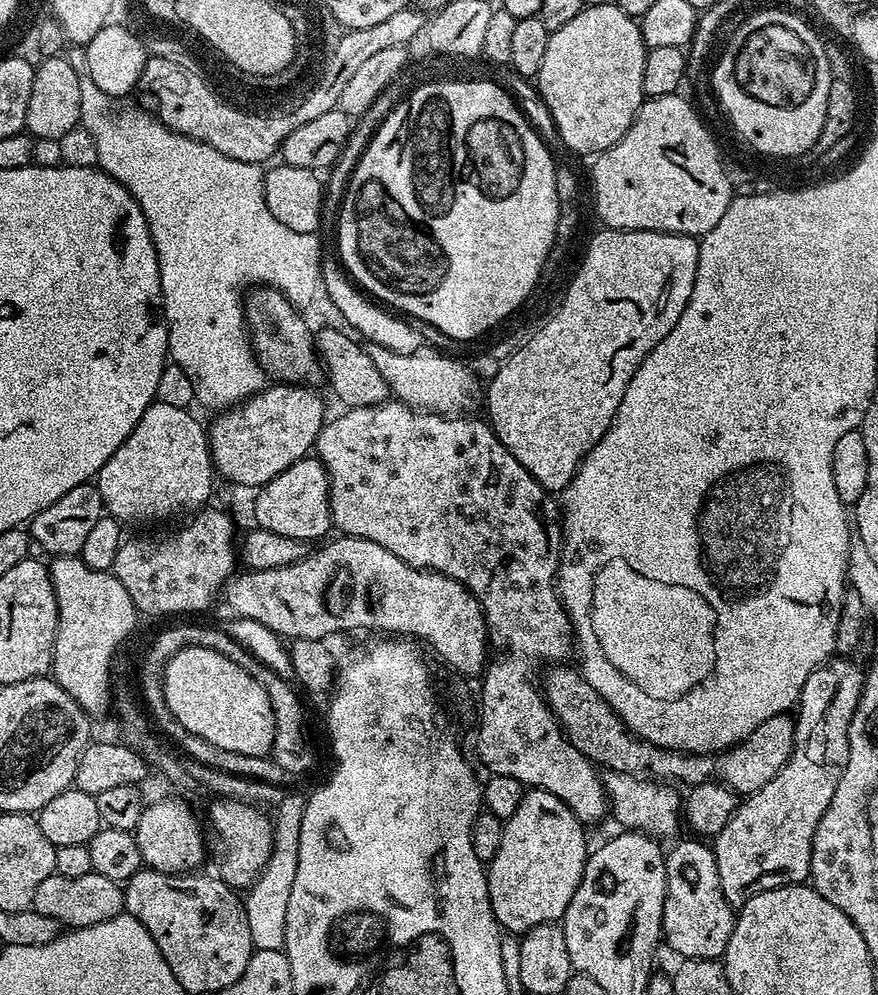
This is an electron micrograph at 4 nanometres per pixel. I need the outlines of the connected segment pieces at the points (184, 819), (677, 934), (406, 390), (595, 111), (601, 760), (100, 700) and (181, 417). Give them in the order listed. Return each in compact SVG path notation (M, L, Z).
M156 800L145 803L142 818L134 833L138 854L147 867L159 872L183 874L201 867L204 860L204 832L188 804L180 800Z
M691 839L674 845L672 849L669 847L666 852L666 902L662 940L677 952L677 957L686 960L720 960L730 942L734 908L726 902L726 894L722 894L715 851L709 845L707 848L703 839Z
M371 344L367 345L370 354L370 362L374 362L374 366L378 370L378 374L382 374L382 378L386 382L389 393L401 404L408 404L411 408L423 410L425 412L436 412L440 416L450 416L453 414L471 413L471 408L475 406L476 399L481 399L482 384L475 372L467 363L464 364L460 360L455 360L454 355L445 354L439 350L421 350L416 353L406 354L395 353L394 350L386 349L384 346Z
M615 3L596 4L586 6L578 14L578 18L573 18L570 22L566 22L566 26L562 26L562 30L551 33L546 46L546 58L542 58L542 66L539 74L534 77L535 83L538 85L538 91L546 106L549 108L550 114L553 116L553 122L556 123L556 134L559 143L564 143L572 152L592 152L591 154L599 154L607 150L610 146L614 146L614 142L618 142L622 138L622 134L626 134L626 130L630 130L630 126L634 122L634 118L638 114L641 104L644 103L646 97L642 90L642 66L644 65L644 39L640 33L640 25L633 17L628 16L622 9L617 8Z
M552 666L543 673L544 699L548 701L548 706L563 728L568 741L593 764L605 764L605 769L613 772L651 778L656 782L677 780L680 784L686 784L685 786L706 783L715 776L725 789L731 789L741 797L747 798L762 790L762 786L766 786L766 782L770 782L770 778L774 778L774 774L778 774L778 770L786 766L794 750L796 725L793 717L788 714L768 718L745 740L733 744L731 748L719 753L715 759L708 754L689 754L673 752L671 748L660 748L657 744L649 744L648 741L629 732L619 715L613 711L609 701L604 696L600 697L599 690L590 681L583 680L574 669L564 667L568 666Z
M79 555L53 556L48 573L58 606L58 626L54 638L51 675L74 698L89 717L97 718L110 708L108 671L116 656L116 647L136 628L138 613L126 586L111 571L86 566Z
M156 400L138 418L138 426L94 477L107 515L124 526L152 524L183 512L195 513L209 503L214 477L212 451L208 449L205 425L200 425L192 414L187 408L166 406L166 402Z

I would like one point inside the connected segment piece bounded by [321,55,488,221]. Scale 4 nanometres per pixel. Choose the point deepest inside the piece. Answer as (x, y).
(439, 67)

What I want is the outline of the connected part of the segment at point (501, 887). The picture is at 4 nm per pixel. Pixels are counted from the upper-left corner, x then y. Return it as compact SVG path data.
M541 788L525 791L522 802L518 802L518 810L504 821L502 846L498 846L498 854L494 854L486 868L492 913L505 933L523 934L539 924L563 921L566 906L570 906L570 898L574 898L574 890L578 890L578 882L582 882L588 861L590 845L584 832L585 825L562 798Z

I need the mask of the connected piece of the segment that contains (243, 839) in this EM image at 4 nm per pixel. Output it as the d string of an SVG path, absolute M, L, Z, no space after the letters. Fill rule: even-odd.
M216 800L208 808L208 820L216 831L216 856L220 859L218 875L230 887L247 890L266 866L272 849L272 822L269 813L244 800Z

